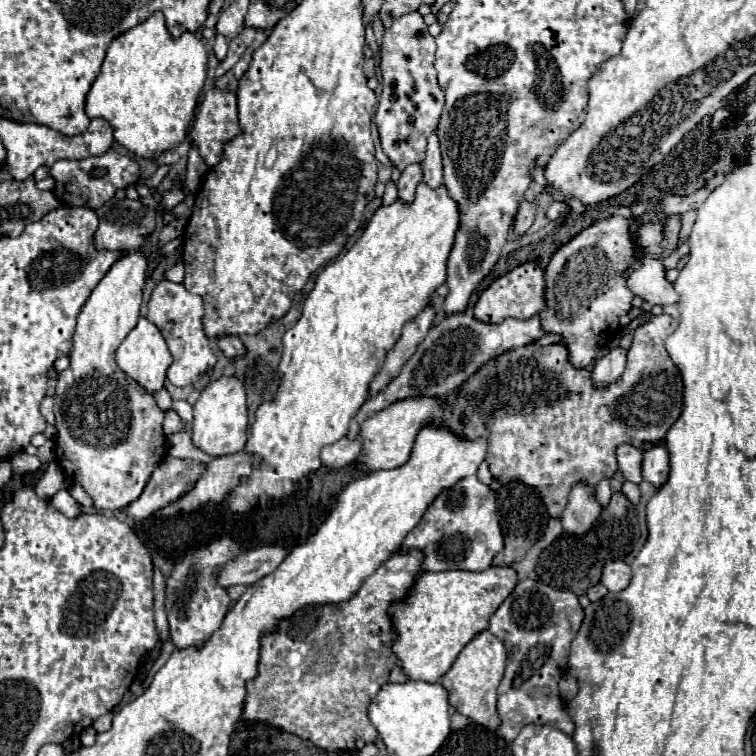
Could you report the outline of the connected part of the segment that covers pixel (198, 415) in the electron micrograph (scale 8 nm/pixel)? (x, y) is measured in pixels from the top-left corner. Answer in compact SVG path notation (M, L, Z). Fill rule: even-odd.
M221 376L203 388L193 406L193 444L207 454L225 456L245 448L247 442L247 402L245 388L235 376Z

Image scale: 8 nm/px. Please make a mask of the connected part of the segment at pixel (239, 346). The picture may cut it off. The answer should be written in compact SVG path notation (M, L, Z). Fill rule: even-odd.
M223 336L223 338L219 338L217 340L217 346L223 350L223 354L227 356L227 358L241 358L241 356L245 356L245 346L243 346L243 342L237 338L237 336Z

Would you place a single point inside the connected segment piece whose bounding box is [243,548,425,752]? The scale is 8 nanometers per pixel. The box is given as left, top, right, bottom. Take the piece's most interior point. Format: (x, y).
(318, 670)

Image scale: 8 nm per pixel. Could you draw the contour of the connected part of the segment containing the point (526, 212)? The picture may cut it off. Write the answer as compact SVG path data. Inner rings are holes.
M521 202L519 210L515 214L515 222L513 222L517 238L521 238L529 230L529 226L533 224L533 220L535 220L535 206L531 202Z

